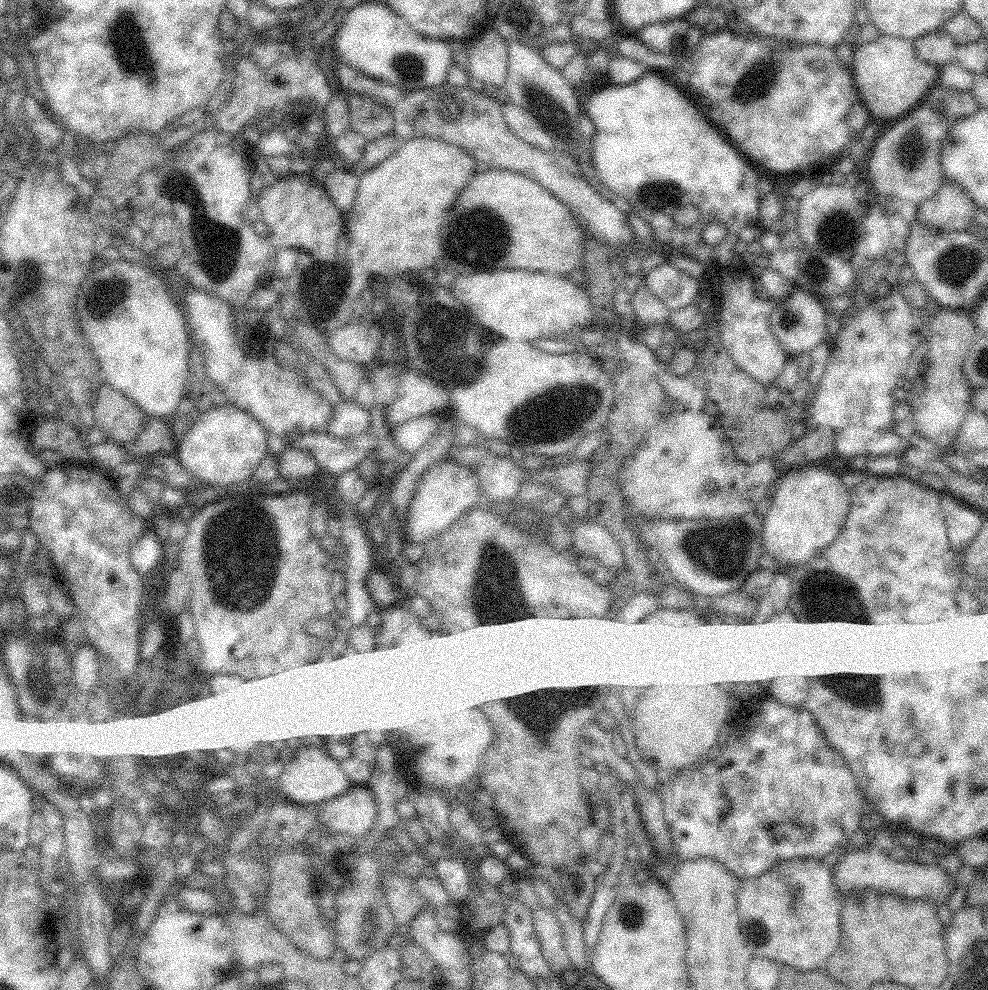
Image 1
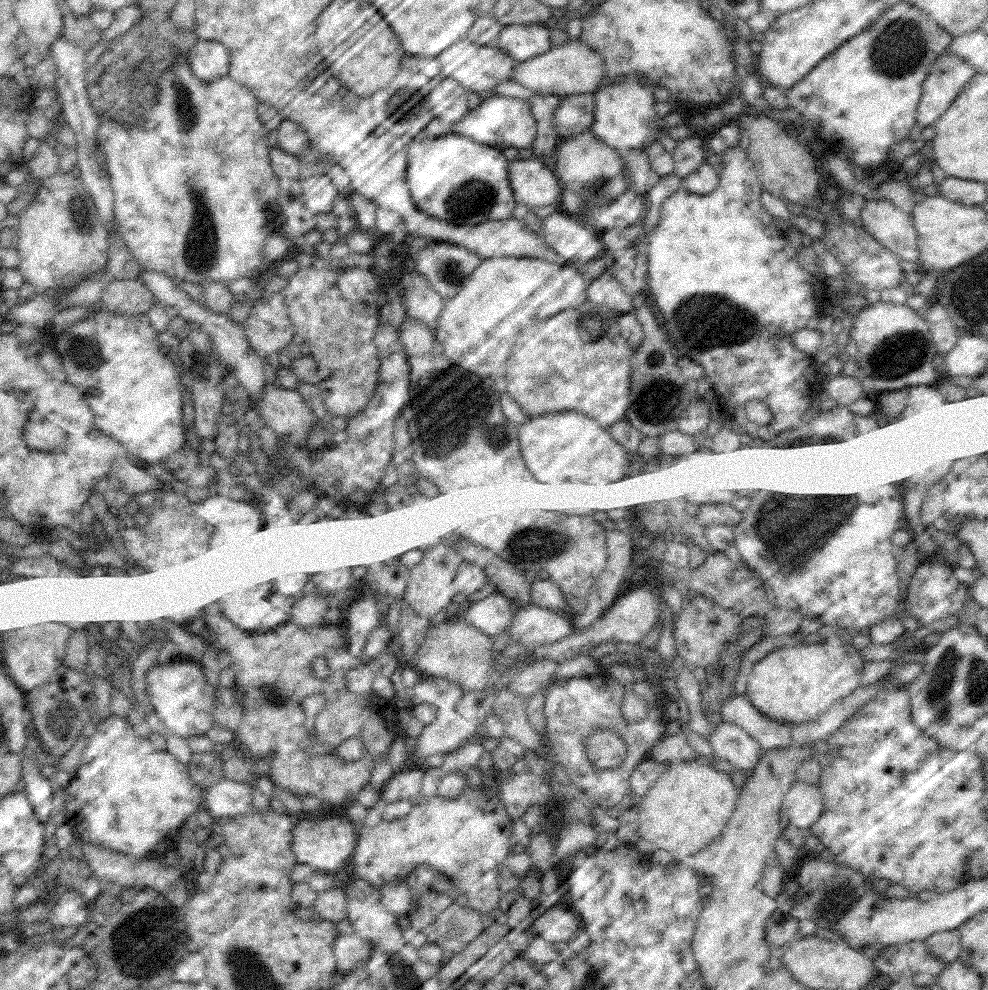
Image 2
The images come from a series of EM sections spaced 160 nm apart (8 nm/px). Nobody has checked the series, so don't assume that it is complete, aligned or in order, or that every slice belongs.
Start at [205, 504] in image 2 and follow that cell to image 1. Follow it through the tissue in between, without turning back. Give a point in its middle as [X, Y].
[221, 445]

